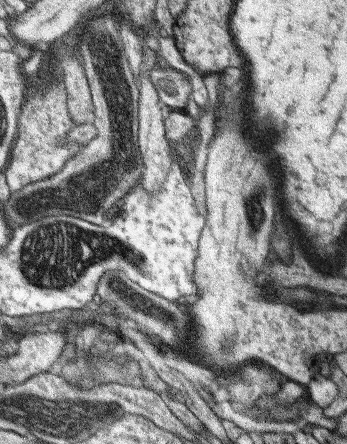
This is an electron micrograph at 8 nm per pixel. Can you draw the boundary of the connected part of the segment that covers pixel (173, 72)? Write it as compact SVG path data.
M169 67L166 70L157 70L155 68L153 80L163 96L163 102L167 102L169 106L175 106L175 110L183 111L189 104L189 100L194 98L191 78L179 69Z

